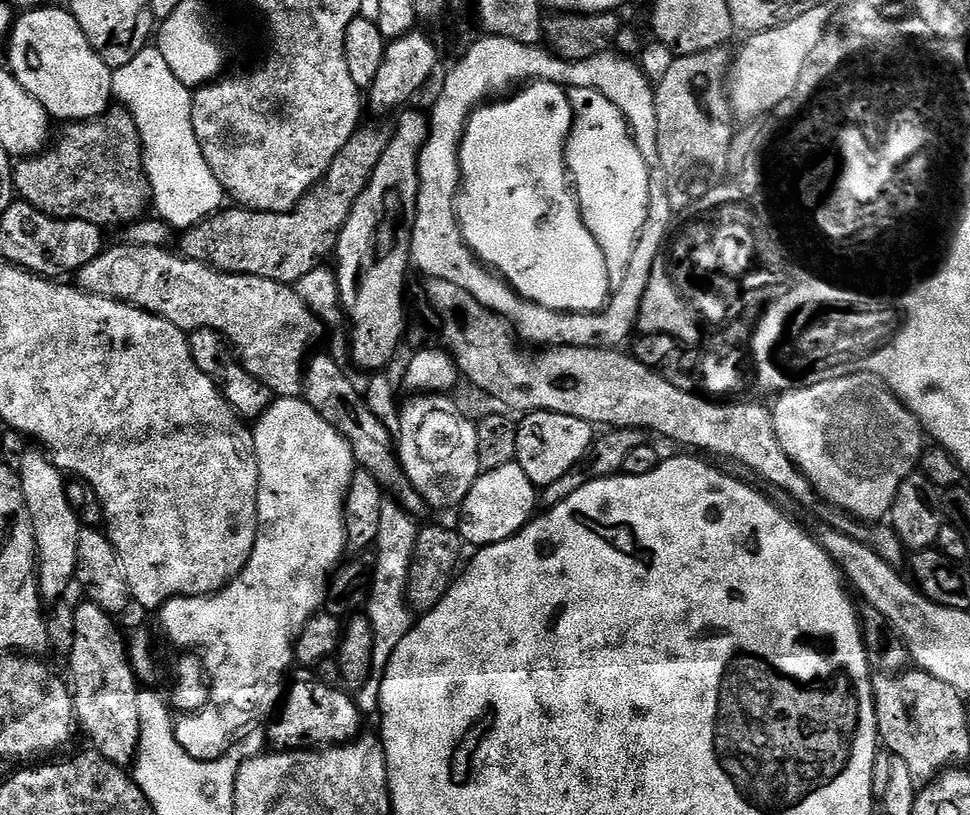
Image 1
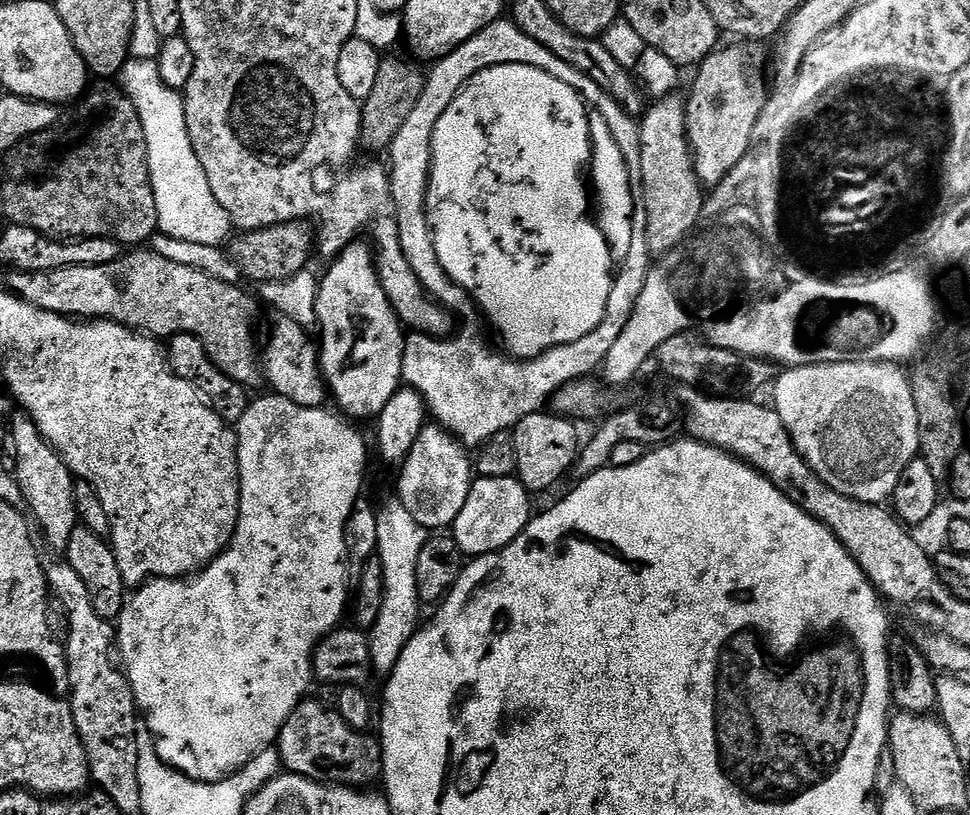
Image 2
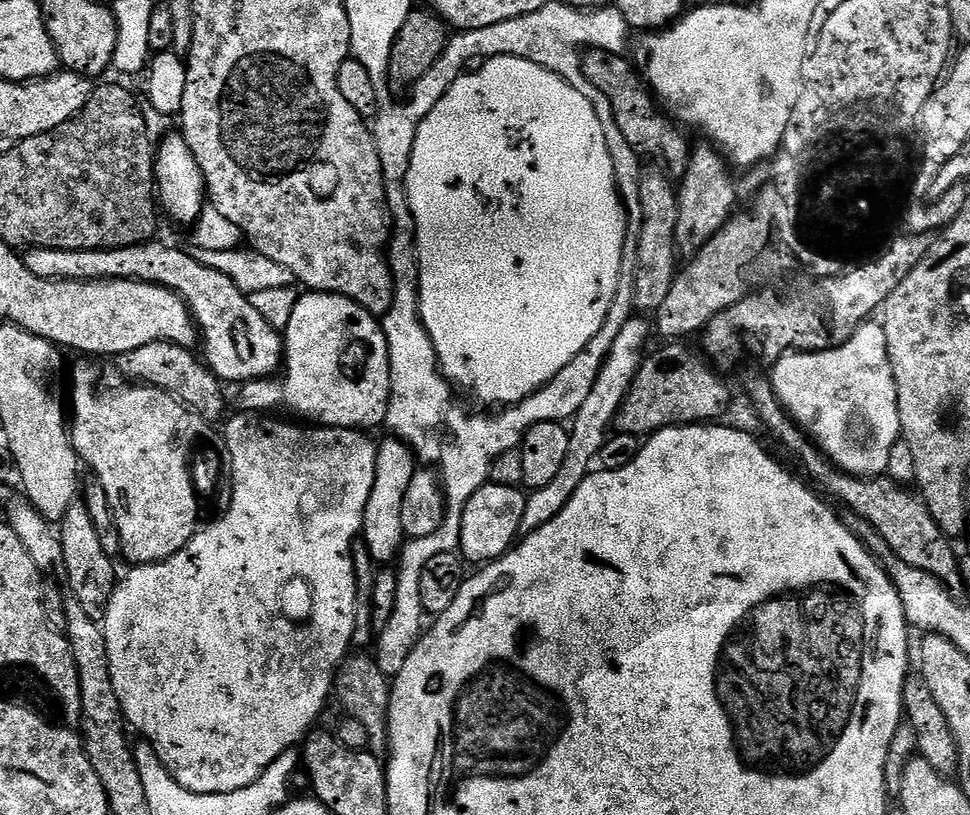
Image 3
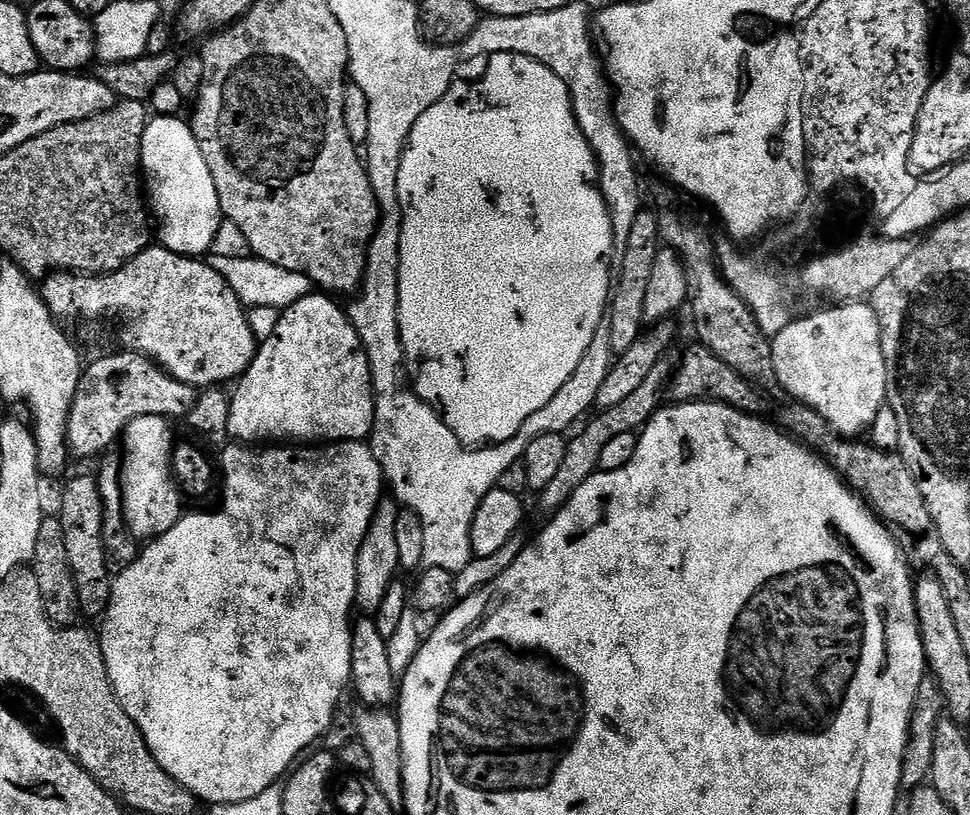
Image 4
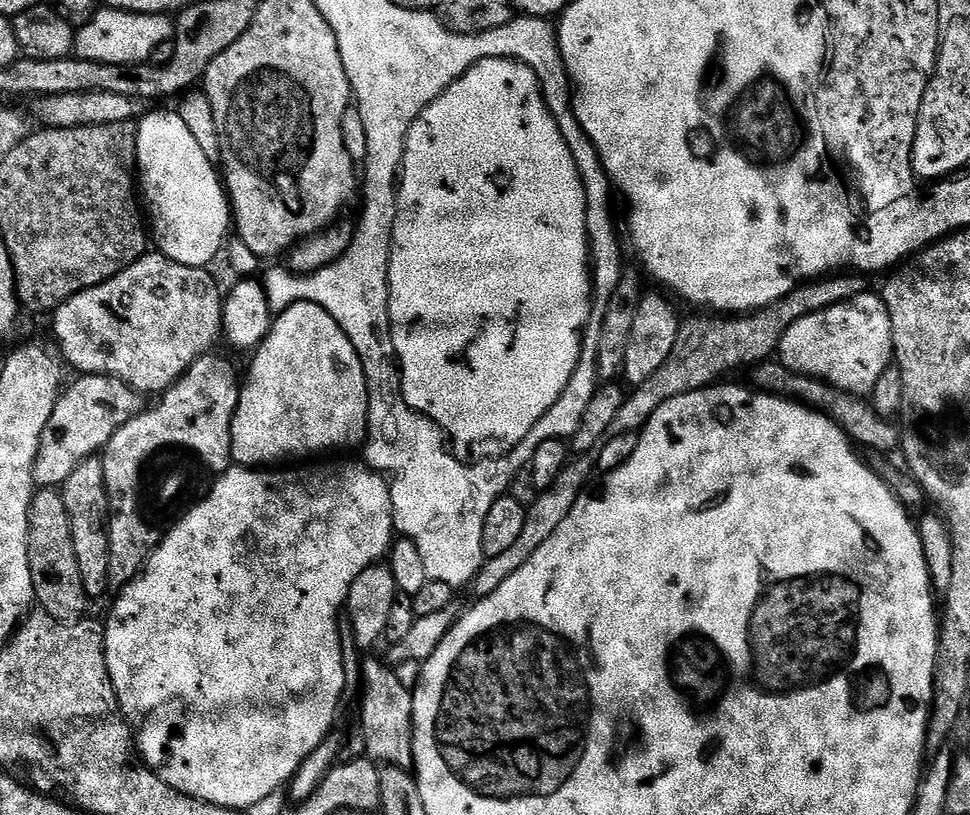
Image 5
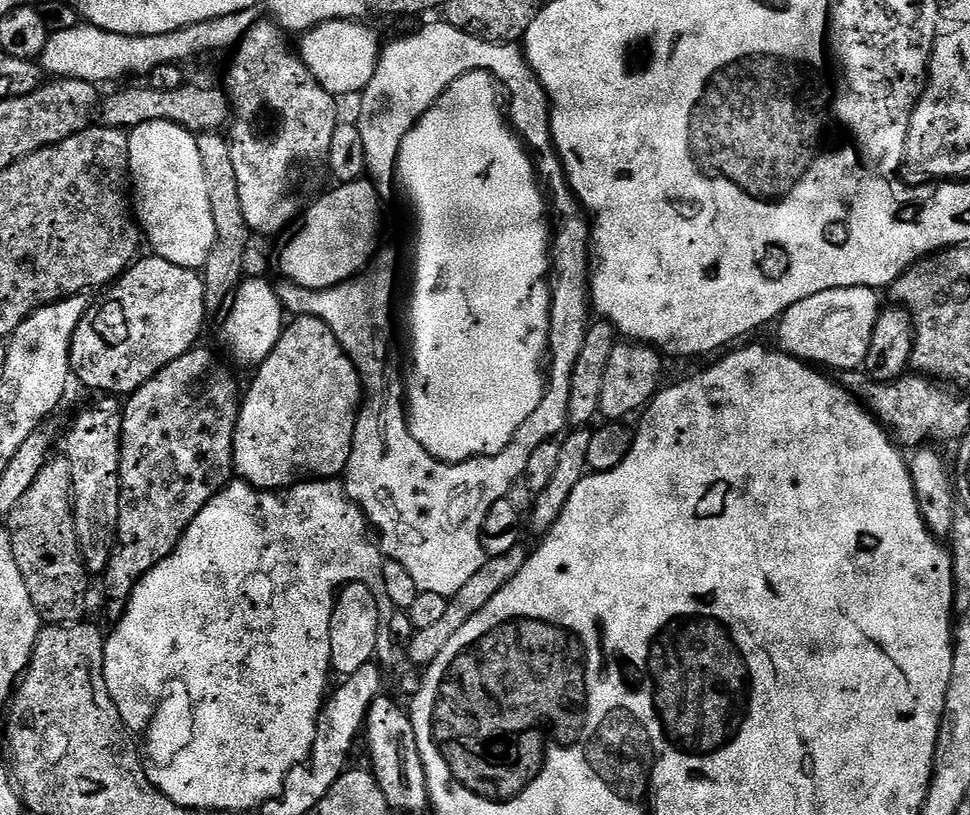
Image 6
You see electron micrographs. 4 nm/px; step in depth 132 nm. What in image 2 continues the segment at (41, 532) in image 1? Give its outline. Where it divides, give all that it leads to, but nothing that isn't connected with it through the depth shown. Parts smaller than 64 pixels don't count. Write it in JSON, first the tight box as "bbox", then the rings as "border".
{"bbox":[10,415,78,550],"border":[[[13,415],[10,420],[10,433],[18,442],[17,470],[15,477],[20,483],[20,489],[24,495],[24,504],[32,507],[32,512],[36,515],[36,520],[40,523],[40,528],[44,531],[44,536],[60,550],[67,549],[70,542],[70,534],[78,527],[76,518],[76,507],[74,506],[74,494],[72,485],[74,477],[68,471],[57,452],[55,452],[40,435],[38,426],[27,415]]]}

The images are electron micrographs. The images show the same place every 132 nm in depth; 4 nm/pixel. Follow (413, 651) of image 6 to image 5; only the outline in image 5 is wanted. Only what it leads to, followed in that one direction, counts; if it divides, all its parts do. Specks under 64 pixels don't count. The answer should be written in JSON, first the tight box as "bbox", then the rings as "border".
{"bbox":[470,454,594,598],"border":[[[580,454],[569,459],[568,465],[562,470],[562,474],[558,474],[558,478],[552,483],[552,486],[543,489],[537,495],[535,502],[527,505],[526,526],[522,526],[521,536],[503,554],[489,556],[485,559],[484,564],[480,567],[480,573],[470,585],[473,597],[479,598],[494,594],[494,590],[498,590],[498,586],[502,586],[502,582],[506,582],[506,578],[510,578],[510,574],[514,574],[514,570],[522,570],[522,566],[526,566],[526,562],[530,562],[534,550],[538,550],[538,546],[542,546],[542,542],[546,542],[546,538],[550,538],[550,534],[554,534],[554,530],[558,530],[558,526],[564,521],[566,514],[570,514],[570,510],[574,510],[574,502],[578,502],[578,498],[584,495],[589,487],[588,475],[591,472],[594,472],[594,460],[591,455]]]}

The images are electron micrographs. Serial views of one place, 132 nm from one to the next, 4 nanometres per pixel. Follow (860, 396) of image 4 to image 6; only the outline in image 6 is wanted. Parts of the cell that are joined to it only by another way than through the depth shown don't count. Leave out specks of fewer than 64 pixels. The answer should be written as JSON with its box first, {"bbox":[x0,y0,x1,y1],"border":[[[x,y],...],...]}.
{"bbox":[778,288,882,370],"border":[[[835,288],[822,290],[822,294],[814,294],[810,298],[802,298],[802,302],[794,302],[794,306],[787,308],[778,321],[779,347],[813,366],[823,366],[825,369],[844,368],[840,370],[859,369],[856,367],[859,364],[861,367],[867,361],[872,346],[872,335],[882,311],[880,296],[881,293],[875,288]]]}

